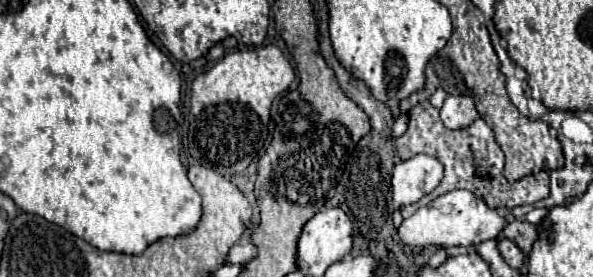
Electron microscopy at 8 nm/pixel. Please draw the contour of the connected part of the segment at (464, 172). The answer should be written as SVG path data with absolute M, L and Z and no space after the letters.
M422 101L420 105L412 107L408 111L408 131L396 139L396 151L400 159L410 159L418 153L428 153L438 157L438 161L444 165L444 191L432 191L430 195L422 197L414 205L402 207L402 217L408 219L418 207L424 207L426 203L432 203L438 195L444 195L454 189L468 189L476 197L484 199L484 203L492 209L512 209L516 205L526 205L526 203L536 203L544 197L548 197L550 189L550 179L546 171L540 171L538 175L532 175L532 193L530 193L530 179L522 181L522 193L514 193L514 185L508 183L504 177L504 163L502 163L502 151L498 143L494 141L492 129L484 123L484 119L476 119L470 127L464 129L448 129L440 121L438 109L430 105L430 101Z

